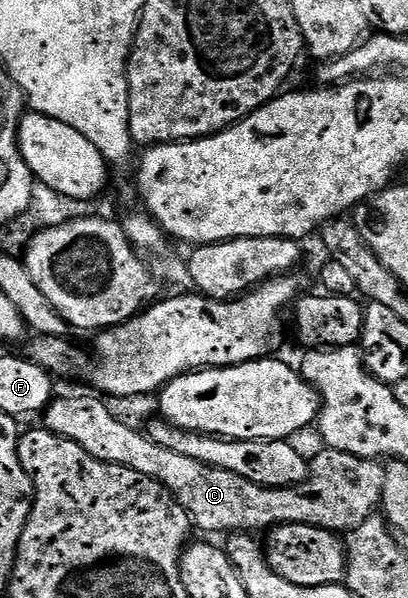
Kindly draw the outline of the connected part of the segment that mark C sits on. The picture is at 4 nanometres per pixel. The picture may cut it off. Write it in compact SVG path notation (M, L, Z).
M62 395L55 396L54 400L46 406L44 410L45 428L49 429L51 433L54 433L57 437L63 437L68 439L72 443L76 443L80 447L84 447L84 451L88 451L88 455L92 455L96 459L101 461L107 461L113 465L119 465L120 467L128 467L132 471L140 471L140 475L148 475L153 481L158 481L162 486L167 489L168 492L174 496L190 512L190 520L195 526L198 525L206 533L226 533L225 535L234 535L239 531L258 531L254 529L263 529L263 531L269 531L274 528L275 525L315 525L321 529L329 529L332 533L339 535L349 534L351 531L361 527L366 520L375 516L379 512L382 505L382 496L384 495L384 483L386 482L386 466L381 460L371 459L368 457L357 457L356 455L348 455L344 451L336 451L335 449L328 449L325 447L319 448L319 453L309 458L308 461L308 476L306 480L299 482L298 485L289 485L286 489L270 489L268 486L257 485L252 483L248 479L240 479L240 475L232 475L232 471L224 471L220 467L212 467L211 465L205 465L200 463L196 459L188 459L188 455L179 455L176 451L168 451L168 447L160 447L160 443L152 443L152 439L147 437L145 432L141 428L133 429L130 425L125 425L108 406L107 402L103 400L101 396L90 395L94 397L62 397Z

